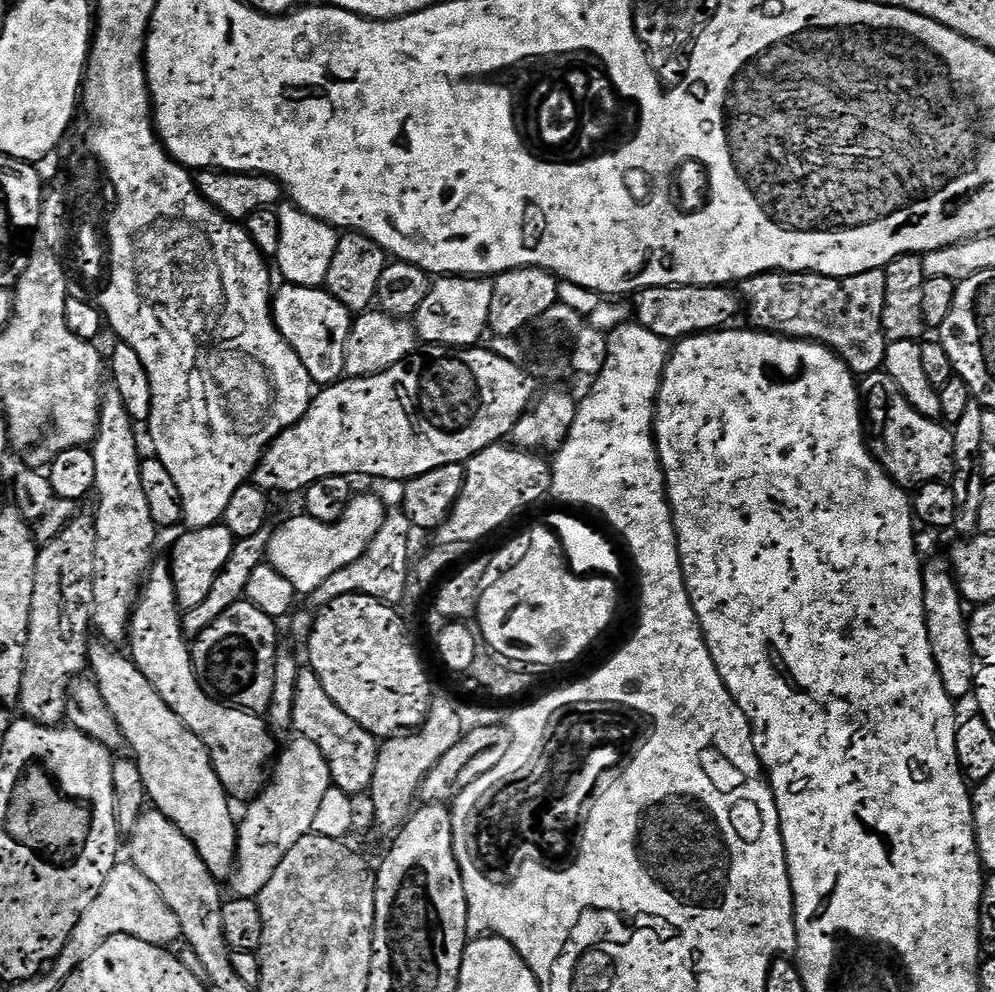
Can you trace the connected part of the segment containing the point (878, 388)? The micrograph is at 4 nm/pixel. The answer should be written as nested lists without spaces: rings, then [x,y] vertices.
[[[883,370],[863,377],[859,381],[858,387],[868,449],[872,451],[875,460],[883,466],[885,472],[897,484],[919,486],[931,480],[944,480],[951,477],[952,455],[954,454],[953,429],[951,427],[945,426],[940,420],[931,420],[918,414],[918,410],[914,410],[914,406],[910,406],[910,402],[906,402],[902,390],[898,390],[898,386],[894,386],[894,378],[890,378],[888,373]]]

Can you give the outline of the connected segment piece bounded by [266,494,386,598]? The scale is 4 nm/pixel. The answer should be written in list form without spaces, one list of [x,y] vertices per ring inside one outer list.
[[[356,494],[348,503],[346,514],[342,514],[342,518],[333,524],[323,524],[313,516],[299,514],[300,516],[286,521],[280,529],[277,527],[273,531],[267,563],[284,578],[290,578],[290,584],[301,597],[308,597],[326,578],[362,558],[379,528],[383,526],[385,513],[386,504],[378,497]]]

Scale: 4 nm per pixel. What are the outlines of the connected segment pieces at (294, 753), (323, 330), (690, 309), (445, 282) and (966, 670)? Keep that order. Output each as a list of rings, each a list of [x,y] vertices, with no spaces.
[[[296,736],[283,752],[284,749],[275,761],[270,783],[245,807],[248,809],[244,812],[244,820],[242,816],[238,824],[236,867],[232,870],[230,885],[231,895],[242,900],[259,897],[262,886],[270,882],[282,858],[286,858],[300,839],[310,835],[322,798],[326,790],[334,786],[330,766],[314,742],[305,736]]]
[[[287,282],[275,289],[272,298],[272,318],[286,342],[298,354],[302,366],[310,374],[313,385],[327,386],[335,384],[345,375],[346,342],[354,319],[338,298],[334,298],[323,287],[307,288]]]
[[[650,286],[635,293],[631,301],[635,323],[641,324],[650,334],[669,342],[685,340],[700,332],[723,330],[742,312],[742,297],[735,287],[714,286]]]
[[[441,276],[430,294],[418,306],[414,323],[416,335],[425,345],[470,348],[481,343],[489,331],[490,302],[494,299],[492,280],[478,276]]]
[[[945,555],[927,559],[923,569],[923,608],[930,650],[934,654],[938,678],[942,678],[942,686],[946,686],[946,694],[953,702],[960,702],[963,696],[973,695],[978,667],[968,633],[968,616],[962,608],[964,599],[952,573],[951,561]]]

